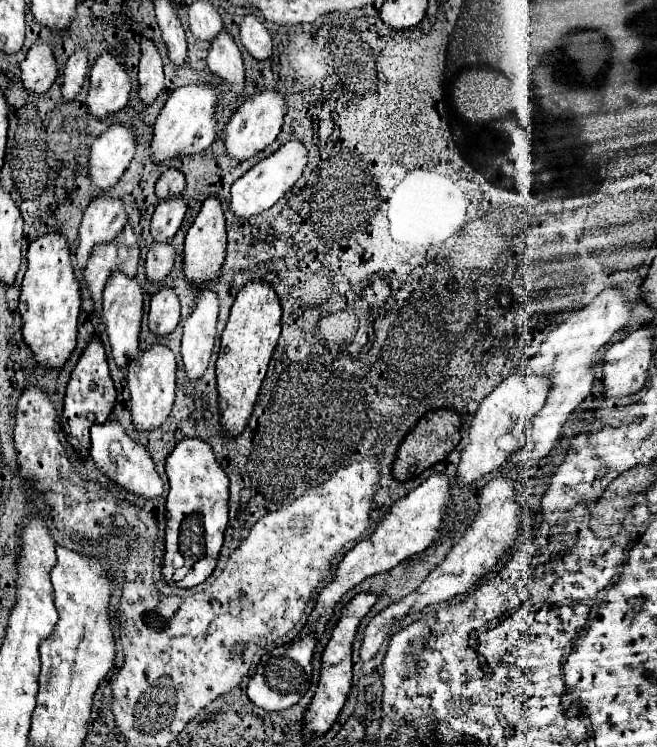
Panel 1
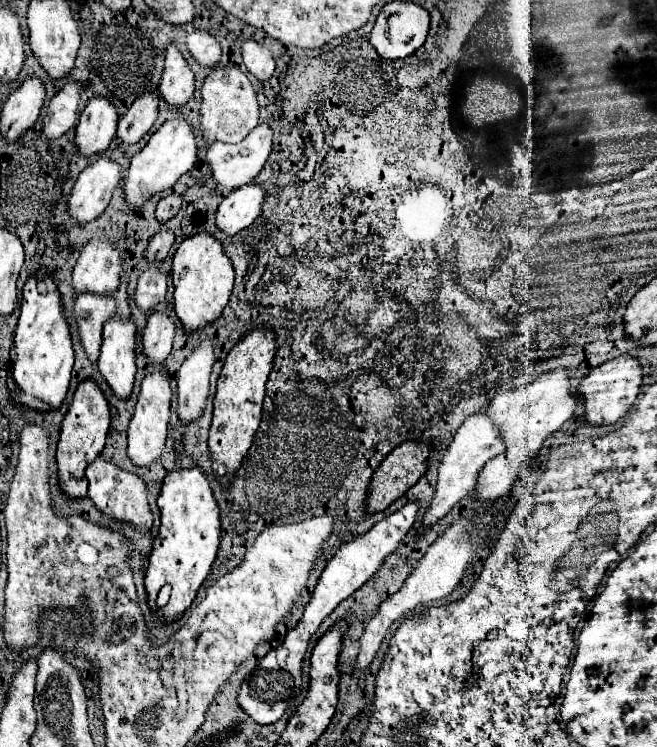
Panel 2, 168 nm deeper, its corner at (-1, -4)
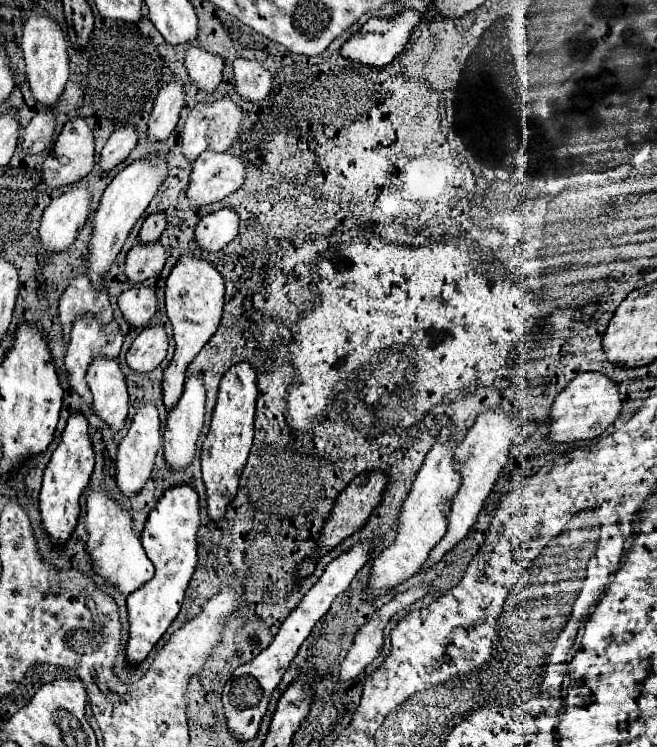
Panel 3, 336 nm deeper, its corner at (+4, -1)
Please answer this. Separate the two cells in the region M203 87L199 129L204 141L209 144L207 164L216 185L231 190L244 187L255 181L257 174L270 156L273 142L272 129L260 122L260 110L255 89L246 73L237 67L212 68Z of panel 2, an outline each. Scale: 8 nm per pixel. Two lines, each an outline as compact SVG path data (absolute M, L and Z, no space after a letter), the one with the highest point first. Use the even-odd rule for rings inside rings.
M237 67L212 68L203 87L201 87L201 104L199 129L207 144L222 141L223 143L239 143L243 141L257 125L260 125L260 110L255 89L246 73Z
M260 122L260 125L257 125L239 143L231 144L216 141L216 143L210 144L206 158L208 168L210 168L211 176L216 181L216 185L235 190L254 182L255 177L263 169L263 165L270 156L273 147L272 137L272 129L268 127L266 122Z

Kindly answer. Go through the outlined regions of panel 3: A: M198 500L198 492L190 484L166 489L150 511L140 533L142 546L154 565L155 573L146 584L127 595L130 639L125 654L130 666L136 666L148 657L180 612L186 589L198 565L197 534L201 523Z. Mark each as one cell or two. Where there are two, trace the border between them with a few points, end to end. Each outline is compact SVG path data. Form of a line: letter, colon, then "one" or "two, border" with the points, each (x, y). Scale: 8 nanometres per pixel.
A: one

